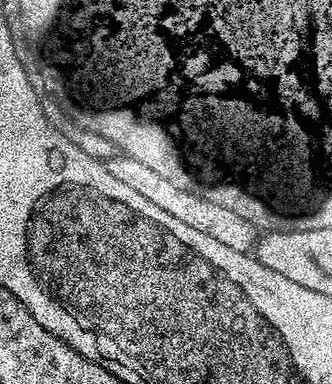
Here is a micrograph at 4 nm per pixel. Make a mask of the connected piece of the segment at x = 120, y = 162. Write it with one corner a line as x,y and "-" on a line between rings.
115,154
113,158
105,162
105,166
109,169
112,177
124,182
130,189
137,191
142,197
153,202
154,205
165,210
178,221
185,222
190,229
213,237
214,241
219,241
222,245
244,254
249,254
255,248
258,229
239,217
238,213
231,212
230,209
225,209
222,205
212,201
207,201
206,198
198,197
197,194
190,193
189,190
178,188
178,185
171,184
166,178
159,176
154,169
147,168
142,161
137,161
129,155

